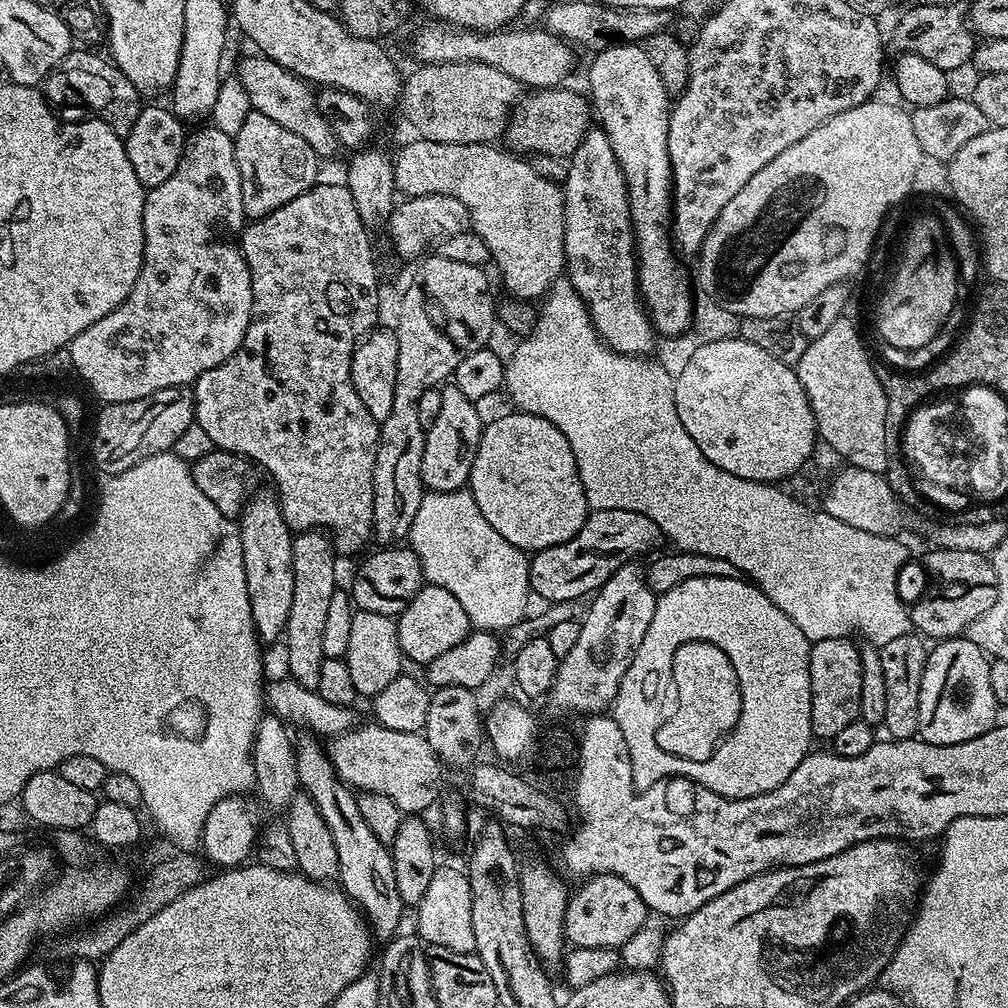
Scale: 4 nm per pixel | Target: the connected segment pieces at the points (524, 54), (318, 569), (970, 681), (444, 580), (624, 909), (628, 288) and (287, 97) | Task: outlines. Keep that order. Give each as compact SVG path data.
M428 22L412 36L412 52L420 64L441 64L442 62L486 62L502 74L510 74L521 86L529 89L551 88L572 68L573 45L561 40L547 27L524 28L521 32L497 30L494 32L472 32L469 28L457 28L455 24Z
M309 530L292 537L292 569L294 570L294 599L290 601L290 618L284 627L282 645L284 660L288 663L287 675L298 686L316 690L318 674L322 671L322 629L330 607L330 597L338 590L336 584L338 553L331 539L323 531Z
M965 638L939 641L929 651L922 674L922 690L918 694L919 739L927 744L957 744L986 734L998 723L998 705L990 687L990 657L974 642Z
M425 491L406 540L414 554L418 554L425 581L450 590L462 610L466 610L473 629L502 634L526 616L530 597L529 557L518 546L506 542L482 518L482 510L478 510L478 502L474 502L471 492Z
M614 874L590 876L583 881L580 889L573 891L568 898L566 918L564 919L564 939L573 948L615 948L619 950L623 944L630 942L638 930L649 923L650 913L648 907L638 898L638 890L630 886L622 878Z
M589 128L580 145L572 151L562 191L567 280L586 306L596 333L608 347L627 356L647 357L658 341L658 333L644 311L636 286L636 250L628 209L628 184L603 128Z
M251 54L240 64L238 79L242 90L246 90L246 98L250 98L253 112L266 114L278 126L286 126L290 134L298 134L302 142L306 142L315 150L317 157L332 156L338 149L338 141L331 122L321 114L316 101L313 85L301 76L295 76L290 70L278 66L269 56Z

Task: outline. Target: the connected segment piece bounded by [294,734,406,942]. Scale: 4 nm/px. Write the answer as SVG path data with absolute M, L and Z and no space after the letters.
M315 734L300 735L304 736L297 735L294 740L300 788L303 795L311 798L314 806L318 806L318 814L322 814L330 835L334 837L340 867L339 887L363 912L371 935L377 941L387 942L397 935L400 915L406 912L406 906L398 894L398 882L394 882L394 862L389 845L378 842L370 826L366 826L358 810L357 793L338 778L321 737Z

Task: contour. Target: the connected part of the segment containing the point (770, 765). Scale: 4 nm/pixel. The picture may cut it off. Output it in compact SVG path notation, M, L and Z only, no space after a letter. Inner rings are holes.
M739 575L730 577L696 577L684 581L673 589L666 590L665 593L657 595L656 605L654 606L654 618L650 618L650 627L646 630L646 638L642 638L642 642L638 646L638 650L634 650L634 658L630 662L630 666L626 670L626 674L622 678L622 686L618 686L618 694L610 705L611 715L618 722L618 727L622 730L622 735L626 738L626 750L630 750L630 766L632 767L632 781L636 789L649 788L650 785L656 784L660 780L667 780L674 776L684 776L687 780L692 780L695 784L706 786L710 790L714 790L714 794L722 794L728 800L737 800L738 798L750 798L757 796L763 792L774 790L778 786L782 786L782 782L786 782L786 778L790 778L790 774L794 774L794 769L798 767L798 762L802 762L802 758L808 755L813 747L814 737L812 734L812 723L810 722L810 654L808 653L810 641L806 638L806 634L802 634L802 630L798 630L798 626L794 626L794 622L790 622L790 618L786 618L786 614L782 614L782 610L778 610L778 606L774 606L774 602L770 602L770 598L766 598L766 594L757 588L755 584L747 579L741 578ZM710 584L716 584L716 614L710 614ZM691 640L704 640L706 643L713 643L714 646L720 647L734 666L734 672L737 675L738 686L741 688L741 716L737 720L737 724L733 726L731 732L717 745L716 752L705 761L694 762L681 760L674 754L668 754L662 747L658 746L655 741L655 734L658 725L658 717L660 712L660 687L667 685L670 680L671 662L674 658L675 651L678 650L683 643Z

